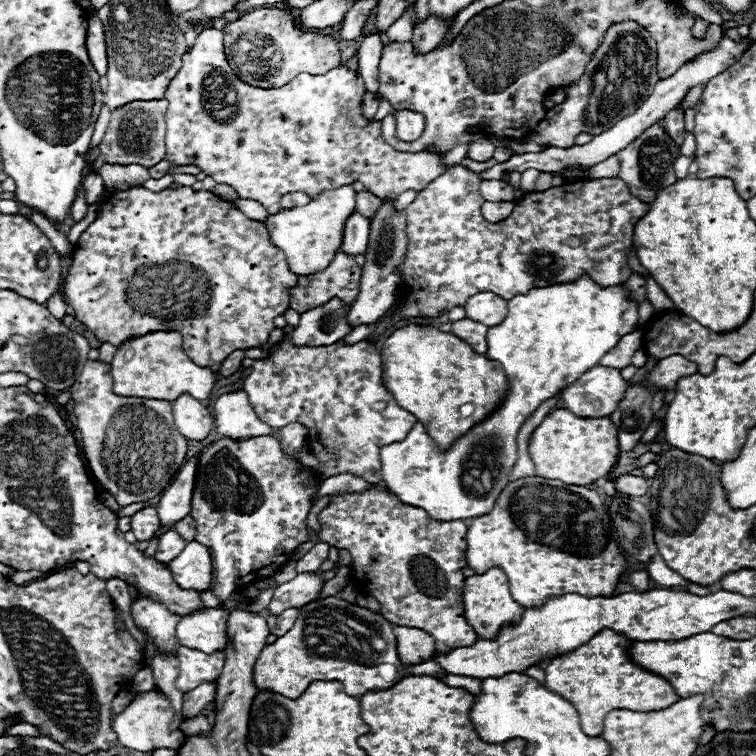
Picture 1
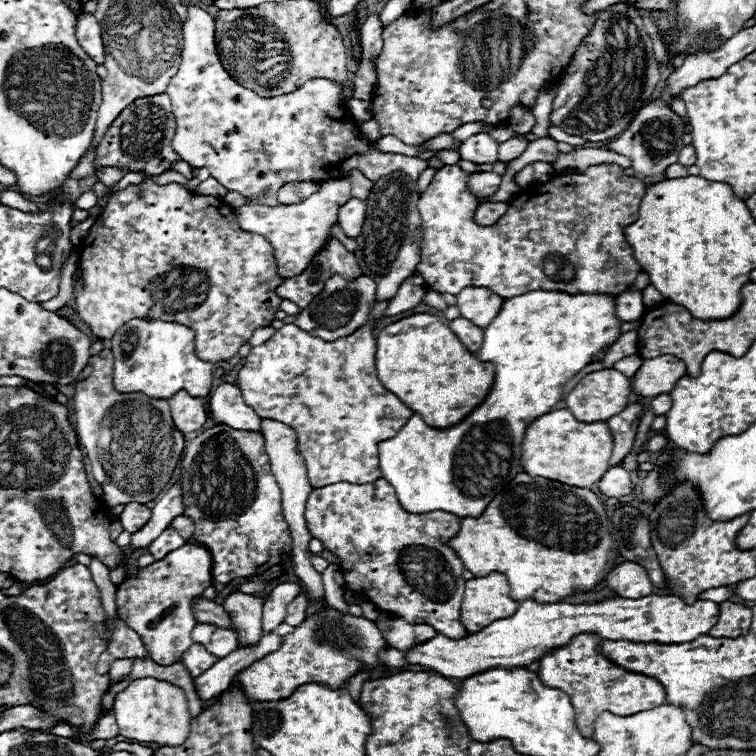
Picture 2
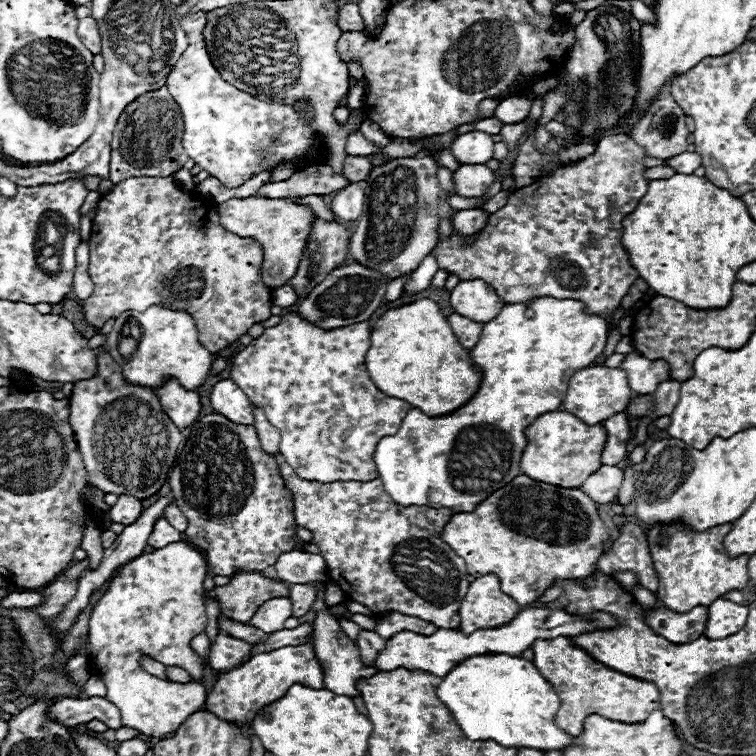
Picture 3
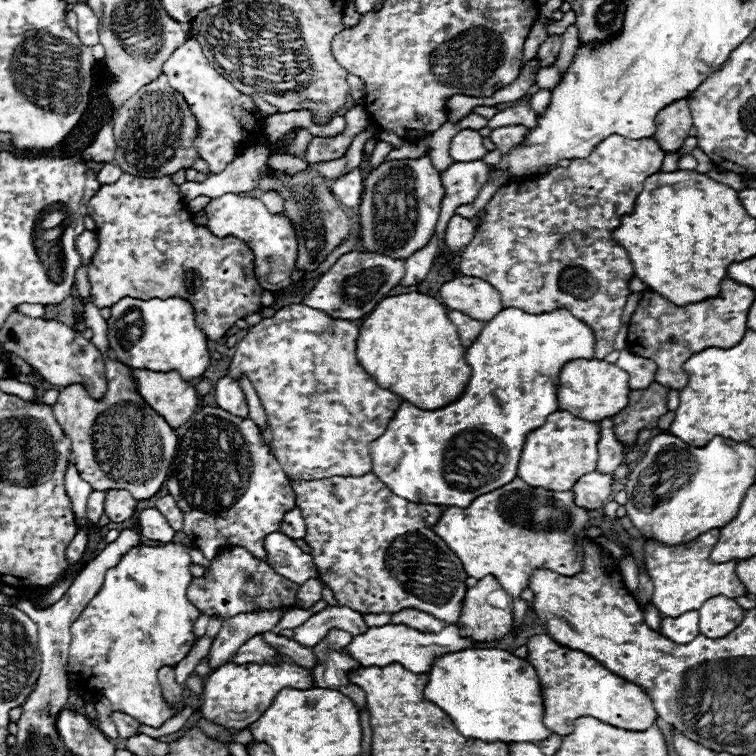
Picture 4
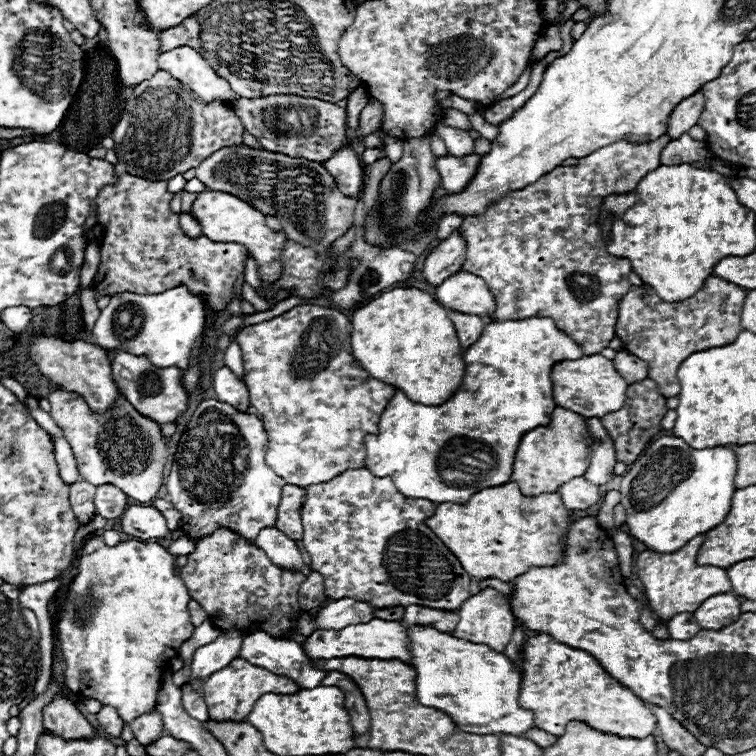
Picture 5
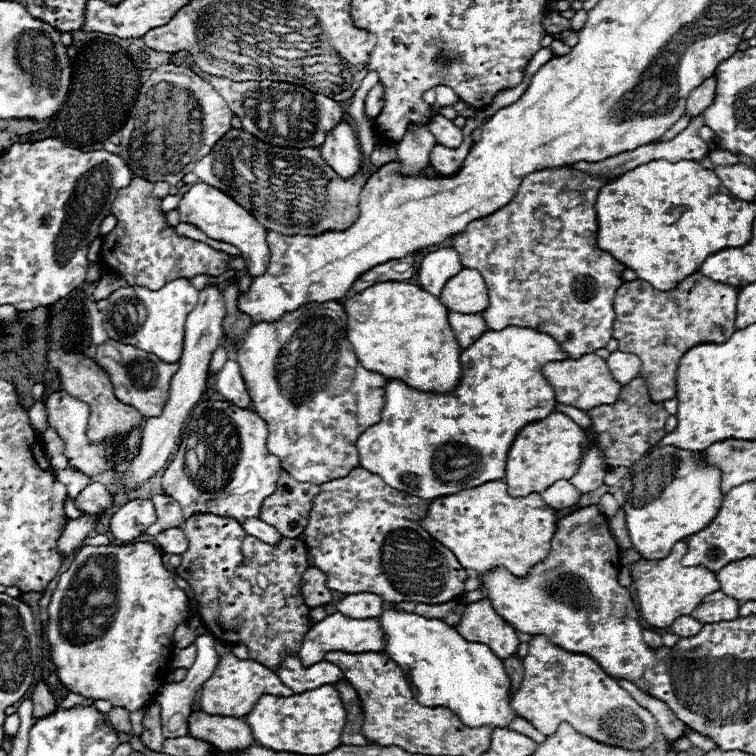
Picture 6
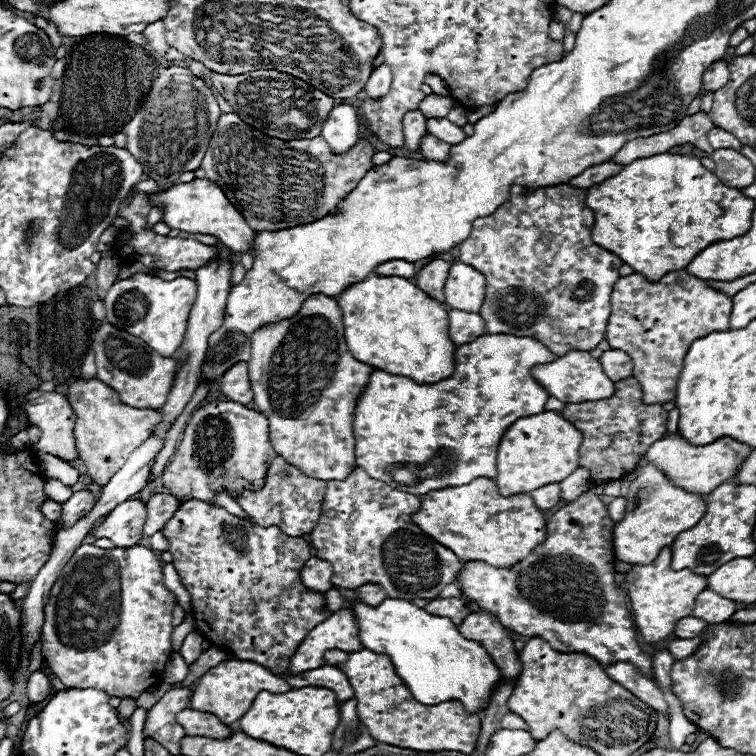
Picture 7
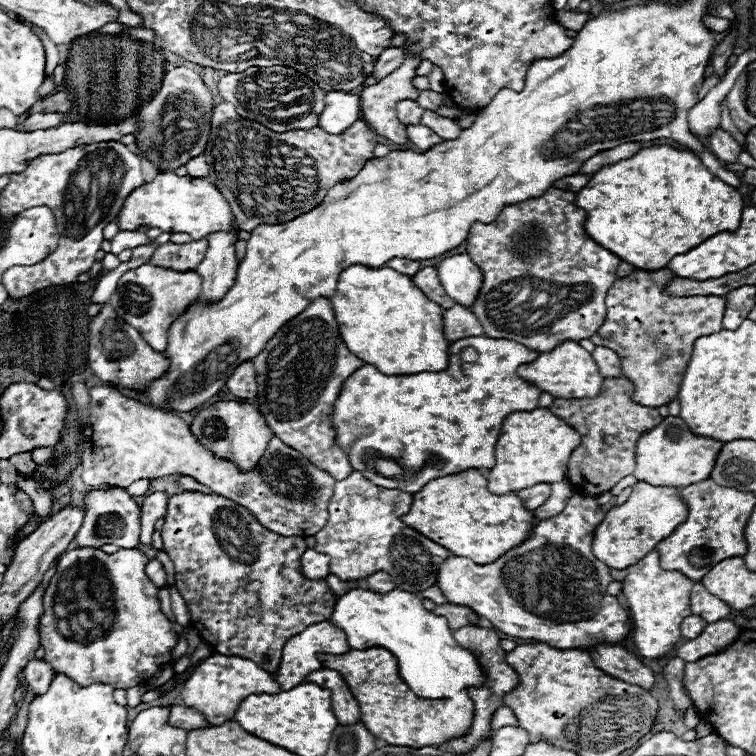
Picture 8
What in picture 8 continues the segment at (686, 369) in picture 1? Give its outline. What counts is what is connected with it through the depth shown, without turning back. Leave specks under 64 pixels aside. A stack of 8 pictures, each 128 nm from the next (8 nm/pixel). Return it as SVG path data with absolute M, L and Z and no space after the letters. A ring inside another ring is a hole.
M596 346L592 352L592 358L596 364L600 364L600 372L604 372L604 378L620 378L622 376L622 360L620 356L604 346Z

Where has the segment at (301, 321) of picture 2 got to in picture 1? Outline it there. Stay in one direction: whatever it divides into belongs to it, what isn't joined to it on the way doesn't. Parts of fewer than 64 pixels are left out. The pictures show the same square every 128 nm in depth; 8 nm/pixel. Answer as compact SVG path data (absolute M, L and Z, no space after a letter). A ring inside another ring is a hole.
M330 300L324 308L314 308L300 316L298 328L292 332L294 346L328 346L344 338L352 328L344 320L344 312L348 312L348 304L340 300Z

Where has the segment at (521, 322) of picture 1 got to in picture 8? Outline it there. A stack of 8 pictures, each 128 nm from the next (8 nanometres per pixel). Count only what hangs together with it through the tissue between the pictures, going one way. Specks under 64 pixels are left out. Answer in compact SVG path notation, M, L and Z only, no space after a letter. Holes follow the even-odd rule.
M472 336L462 338L450 344L448 348L448 370L444 372L422 372L422 374L404 374L404 376L388 376L382 374L376 366L364 364L356 370L346 382L334 404L332 424L338 432L336 442L344 452L348 452L350 464L354 470L362 472L364 478L380 484L384 488L398 488L402 492L414 494L424 488L426 482L450 474L460 474L464 470L490 470L496 464L494 446L500 436L500 428L506 416L524 410L536 410L538 398L542 390L532 382L520 378L516 368L526 364L528 360L536 360L540 352L530 350L524 344L506 338L488 338L488 336ZM464 348L474 348L478 352L478 360L472 364L462 362ZM370 460L392 460L402 466L402 474L386 478L370 466Z

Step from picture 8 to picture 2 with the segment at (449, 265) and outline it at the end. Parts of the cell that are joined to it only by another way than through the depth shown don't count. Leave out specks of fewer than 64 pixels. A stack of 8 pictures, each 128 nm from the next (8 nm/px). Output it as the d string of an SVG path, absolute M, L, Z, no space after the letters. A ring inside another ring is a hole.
M476 286L464 288L456 296L456 300L458 300L456 306L460 310L460 316L480 328L486 328L498 316L504 304L504 298L496 296L492 290L476 288Z

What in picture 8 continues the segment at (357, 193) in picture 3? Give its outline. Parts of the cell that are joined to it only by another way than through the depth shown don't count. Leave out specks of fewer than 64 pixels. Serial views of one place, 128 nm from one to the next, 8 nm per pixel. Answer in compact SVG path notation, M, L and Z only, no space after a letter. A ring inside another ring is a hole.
M328 92L326 94L326 108L320 114L320 128L324 128L328 134L342 134L358 118L360 118L358 96L350 92Z

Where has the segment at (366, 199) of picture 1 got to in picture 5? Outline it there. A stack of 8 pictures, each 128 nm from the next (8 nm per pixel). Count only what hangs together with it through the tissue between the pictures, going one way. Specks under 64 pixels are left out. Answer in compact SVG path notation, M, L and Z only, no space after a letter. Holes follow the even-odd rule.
M268 96L268 98L240 98L234 112L242 120L248 134L256 136L270 152L280 152L292 158L306 158L310 162L326 162L348 140L346 110L324 100L300 96Z

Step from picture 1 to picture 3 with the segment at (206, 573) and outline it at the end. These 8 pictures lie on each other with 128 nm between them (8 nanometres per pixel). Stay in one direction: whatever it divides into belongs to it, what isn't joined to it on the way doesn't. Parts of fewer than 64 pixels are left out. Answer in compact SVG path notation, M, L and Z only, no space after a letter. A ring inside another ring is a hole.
M172 542L162 550L154 550L150 554L142 554L142 556L134 558L118 574L118 578L112 582L108 592L94 606L90 622L88 622L88 626L90 626L88 646L82 648L78 654L96 658L94 662L96 662L98 674L106 682L106 688L108 688L106 698L112 704L116 704L116 708L120 710L122 726L134 728L140 734L150 736L150 738L162 738L166 734L174 734L186 722L186 718L190 714L198 712L206 701L207 690L204 685L198 683L202 679L203 665L190 648L190 640L196 634L204 632L206 624L208 624L204 600L202 600L206 572L208 572L206 560L194 546L190 546L186 542ZM142 654L148 654L164 665L176 665L185 669L194 681L186 684L176 682L176 686L170 686L168 680L152 678L152 674L148 674L140 666Z

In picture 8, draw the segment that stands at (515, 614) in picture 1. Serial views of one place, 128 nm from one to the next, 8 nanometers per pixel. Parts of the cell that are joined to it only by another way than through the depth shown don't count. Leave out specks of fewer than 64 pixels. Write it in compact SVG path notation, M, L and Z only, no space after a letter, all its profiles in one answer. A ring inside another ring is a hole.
M468 624L468 626L462 626L462 628L454 630L454 638L456 638L456 642L460 646L464 646L464 648L468 648L468 650L474 652L474 656L478 658L480 666L484 668L484 672L488 676L488 680L484 682L484 686L470 688L470 698L474 702L474 720L472 720L472 728L468 730L468 736L458 738L458 740L450 740L446 744L456 754L470 754L470 748L474 748L480 742L480 738L494 734L494 730L492 730L492 716L502 706L504 696L512 688L518 686L518 674L516 674L516 670L512 666L506 664L506 660L504 660L506 652L502 650L500 636L498 636L498 632L494 628L482 628L482 626L476 626L476 624Z

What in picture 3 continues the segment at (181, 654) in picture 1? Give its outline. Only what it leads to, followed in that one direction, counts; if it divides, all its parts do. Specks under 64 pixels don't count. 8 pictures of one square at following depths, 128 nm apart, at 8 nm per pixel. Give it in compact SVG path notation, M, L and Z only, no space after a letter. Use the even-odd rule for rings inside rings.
M202 632L200 636L194 636L192 638L192 650L200 656L200 660L202 660L202 664L204 664L204 668L206 666L210 666L208 664L208 658L210 658L210 642L208 642L208 636Z

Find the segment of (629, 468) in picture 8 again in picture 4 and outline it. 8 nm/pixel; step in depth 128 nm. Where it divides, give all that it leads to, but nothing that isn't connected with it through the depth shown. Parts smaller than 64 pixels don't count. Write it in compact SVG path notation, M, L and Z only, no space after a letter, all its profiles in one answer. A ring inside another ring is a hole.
M658 382L646 390L632 390L632 396L628 396L628 408L612 418L616 424L616 436L622 444L632 446L640 430L656 428L658 418L668 412L666 394L668 390Z

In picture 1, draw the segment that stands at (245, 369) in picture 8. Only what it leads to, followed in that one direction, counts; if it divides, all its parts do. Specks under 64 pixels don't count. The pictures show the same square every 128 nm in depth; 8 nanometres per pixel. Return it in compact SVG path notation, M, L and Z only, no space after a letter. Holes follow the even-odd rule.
M244 390L222 394L214 402L214 430L220 436L228 438L254 438L273 434L273 428L264 424L254 412L248 402Z

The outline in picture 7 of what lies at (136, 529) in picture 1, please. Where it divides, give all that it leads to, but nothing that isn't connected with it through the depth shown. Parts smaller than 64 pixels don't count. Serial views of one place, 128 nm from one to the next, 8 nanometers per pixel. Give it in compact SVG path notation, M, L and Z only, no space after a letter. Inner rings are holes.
M78 490L74 492L68 502L62 504L62 520L64 524L74 524L80 520L80 516L86 516L96 504L96 496L90 490Z

